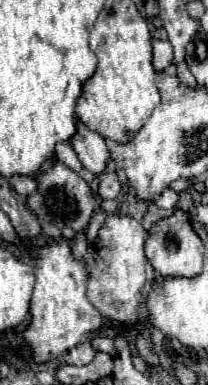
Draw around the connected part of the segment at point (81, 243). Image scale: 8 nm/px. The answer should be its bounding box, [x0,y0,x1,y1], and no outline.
[70,233,88,259]

